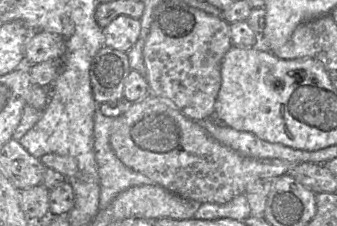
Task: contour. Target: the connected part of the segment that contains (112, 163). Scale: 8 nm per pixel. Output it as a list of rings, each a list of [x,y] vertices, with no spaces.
[[[98,108],[94,115],[94,153],[98,165],[98,173],[100,179],[100,199],[99,210],[106,209],[114,198],[122,191],[132,186],[154,184],[147,176],[134,171],[125,166],[116,156],[110,145],[110,129],[113,125],[114,118],[103,115]]]

